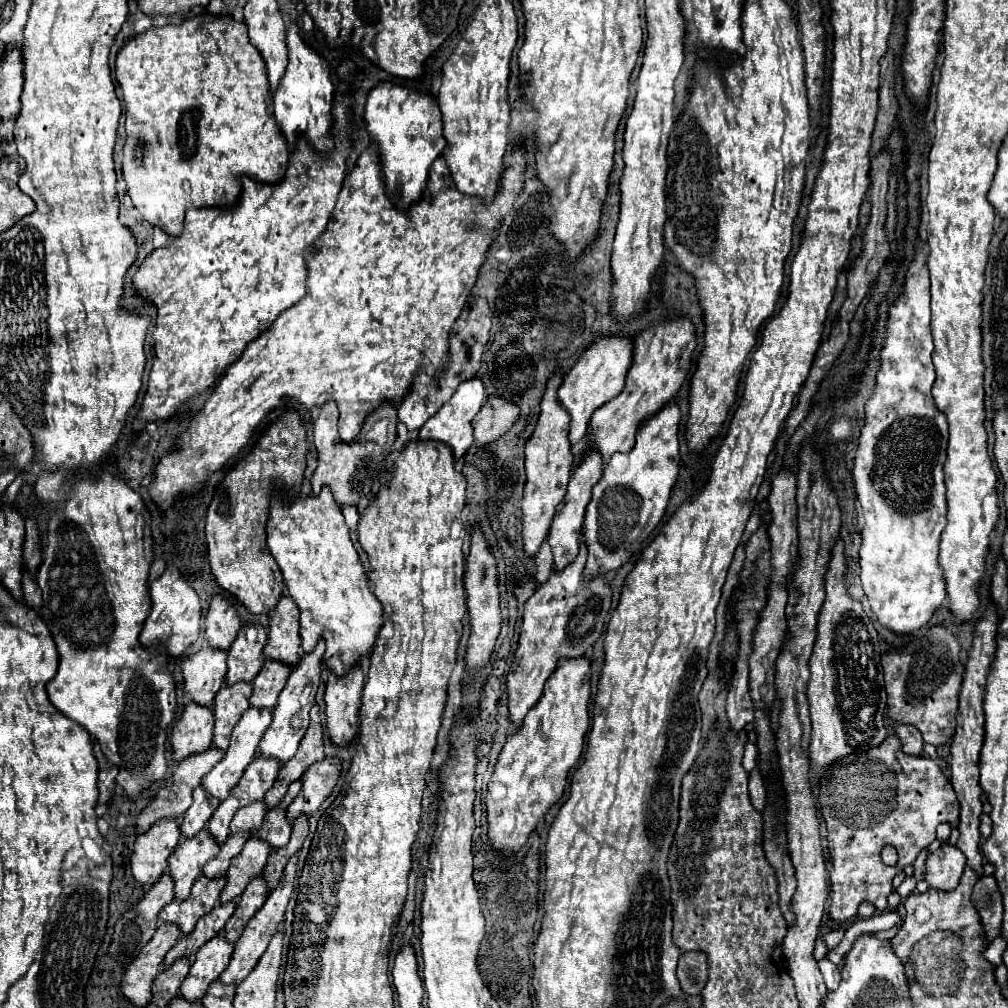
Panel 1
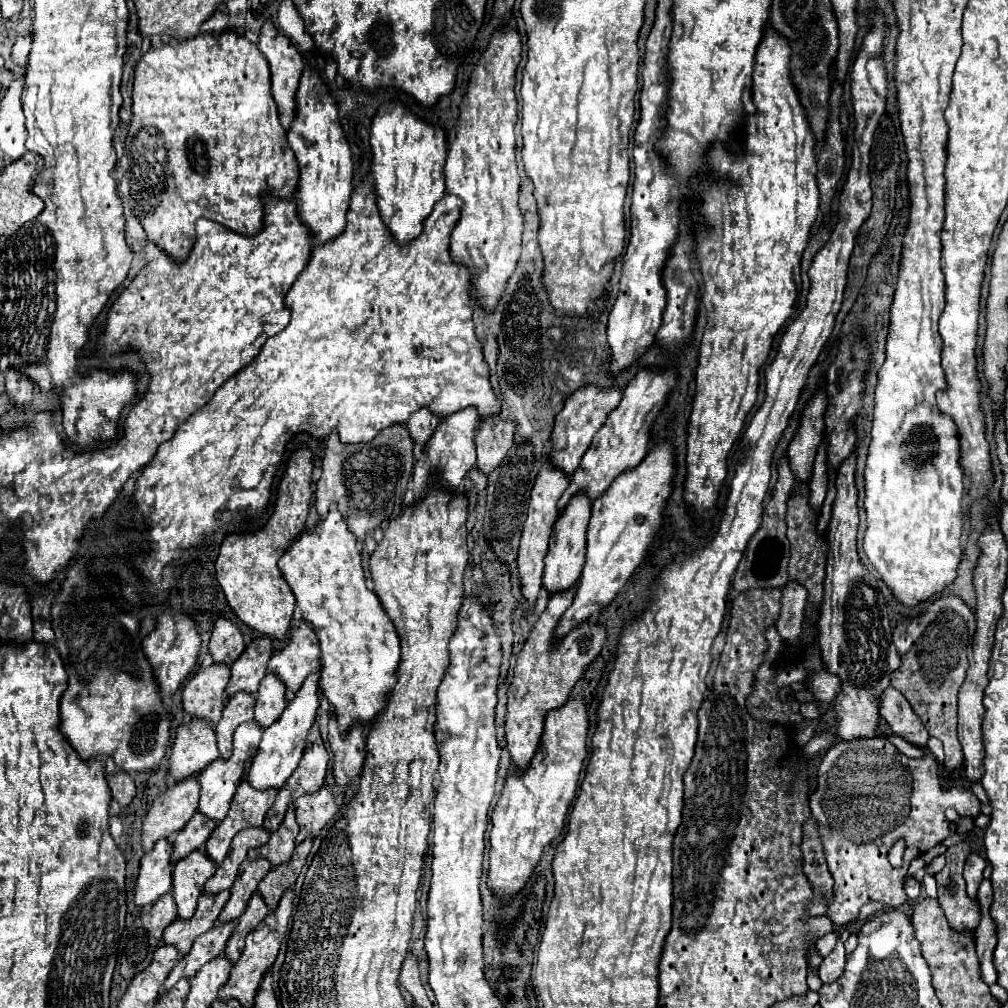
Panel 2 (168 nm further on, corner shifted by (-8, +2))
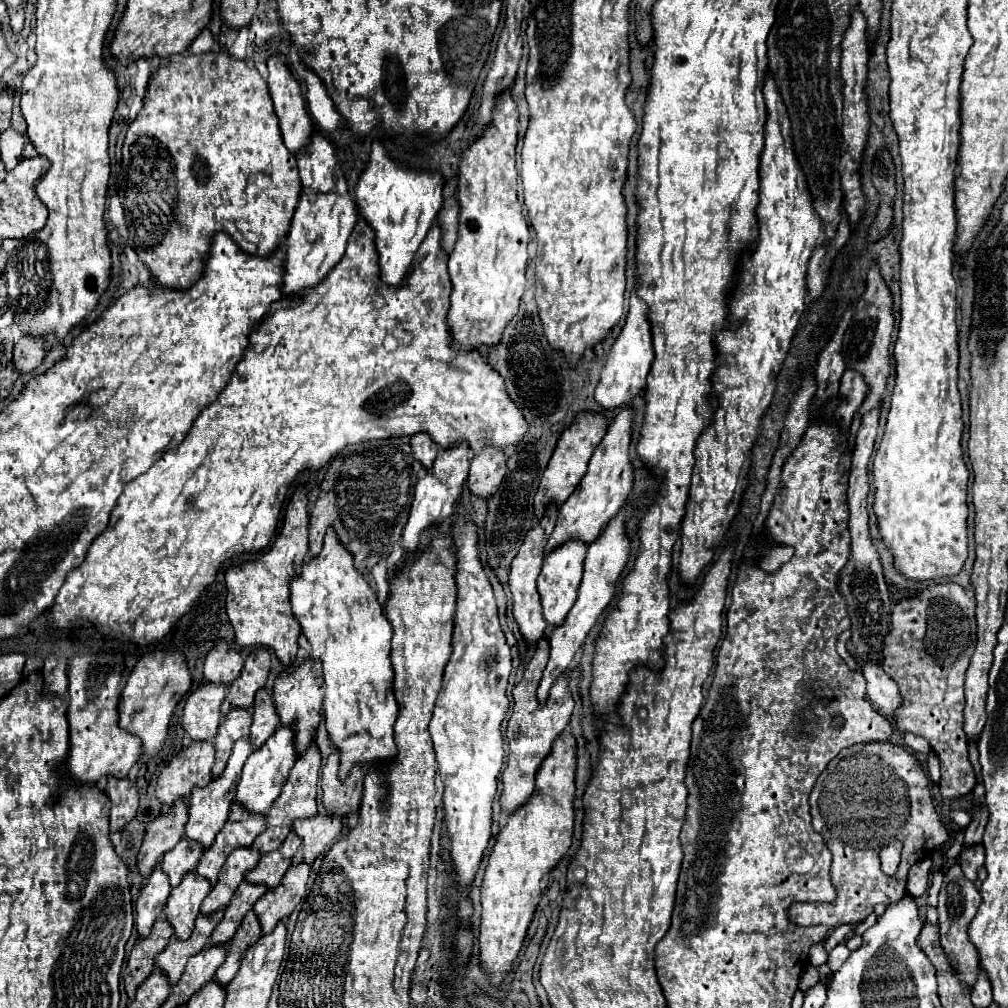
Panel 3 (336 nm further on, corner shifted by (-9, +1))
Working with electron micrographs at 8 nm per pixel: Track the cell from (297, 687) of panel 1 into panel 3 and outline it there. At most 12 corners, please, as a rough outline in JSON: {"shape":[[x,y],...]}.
{"shape":[[292,726],[248,756],[236,802],[266,814],[294,762]]}

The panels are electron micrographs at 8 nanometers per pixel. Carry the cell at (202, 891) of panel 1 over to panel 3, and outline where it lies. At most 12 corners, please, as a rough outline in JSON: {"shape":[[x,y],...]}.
{"shape":[[220,910],[198,916],[184,942],[174,940],[156,956],[170,986],[180,980],[188,958],[208,944],[222,920]]}

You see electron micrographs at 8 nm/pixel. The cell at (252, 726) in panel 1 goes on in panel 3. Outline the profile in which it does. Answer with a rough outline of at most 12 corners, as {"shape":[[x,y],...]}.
{"shape":[[236,742],[226,770],[188,798],[186,838],[212,846],[252,752]]}

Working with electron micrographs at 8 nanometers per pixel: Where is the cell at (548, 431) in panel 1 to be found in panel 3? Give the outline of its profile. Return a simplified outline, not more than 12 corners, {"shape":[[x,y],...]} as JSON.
{"shape":[[558,508],[528,532],[510,568],[512,616],[528,646],[546,636],[536,578]]}

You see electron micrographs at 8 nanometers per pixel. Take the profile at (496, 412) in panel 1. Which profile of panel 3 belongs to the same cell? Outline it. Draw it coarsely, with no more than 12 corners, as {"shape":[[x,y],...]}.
{"shape":[[482,450],[470,462],[468,488],[490,498],[506,474],[502,450]]}

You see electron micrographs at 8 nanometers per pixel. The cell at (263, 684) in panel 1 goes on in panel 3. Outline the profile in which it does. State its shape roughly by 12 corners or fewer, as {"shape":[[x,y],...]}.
{"shape":[[254,702],[250,742],[252,750],[276,732],[280,718],[274,702]]}

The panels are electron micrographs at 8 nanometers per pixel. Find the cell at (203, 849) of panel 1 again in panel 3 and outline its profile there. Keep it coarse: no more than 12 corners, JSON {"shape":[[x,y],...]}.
{"shape":[[188,872],[164,912],[178,940],[192,936],[212,884]]}

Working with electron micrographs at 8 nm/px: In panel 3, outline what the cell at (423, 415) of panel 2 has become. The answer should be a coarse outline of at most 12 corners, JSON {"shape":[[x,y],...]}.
{"shape":[[424,432],[414,434],[416,458],[426,470],[438,454],[438,446]]}

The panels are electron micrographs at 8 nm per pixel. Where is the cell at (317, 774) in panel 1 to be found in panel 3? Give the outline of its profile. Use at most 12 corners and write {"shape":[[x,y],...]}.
{"shape":[[338,816],[294,822],[306,864],[326,856],[340,836]]}

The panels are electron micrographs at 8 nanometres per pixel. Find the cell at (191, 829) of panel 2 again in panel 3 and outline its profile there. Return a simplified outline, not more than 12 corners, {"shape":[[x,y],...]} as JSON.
{"shape":[[182,838],[164,858],[160,870],[172,888],[196,870],[202,852]]}

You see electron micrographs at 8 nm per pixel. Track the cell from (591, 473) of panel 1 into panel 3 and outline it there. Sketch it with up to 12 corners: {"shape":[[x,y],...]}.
{"shape":[[584,546],[548,554],[538,576],[544,620],[556,628],[576,602]]}

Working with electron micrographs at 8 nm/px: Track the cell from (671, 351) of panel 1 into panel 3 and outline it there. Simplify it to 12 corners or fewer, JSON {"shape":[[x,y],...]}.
{"shape":[[620,410],[544,548],[596,542],[632,490]]}

